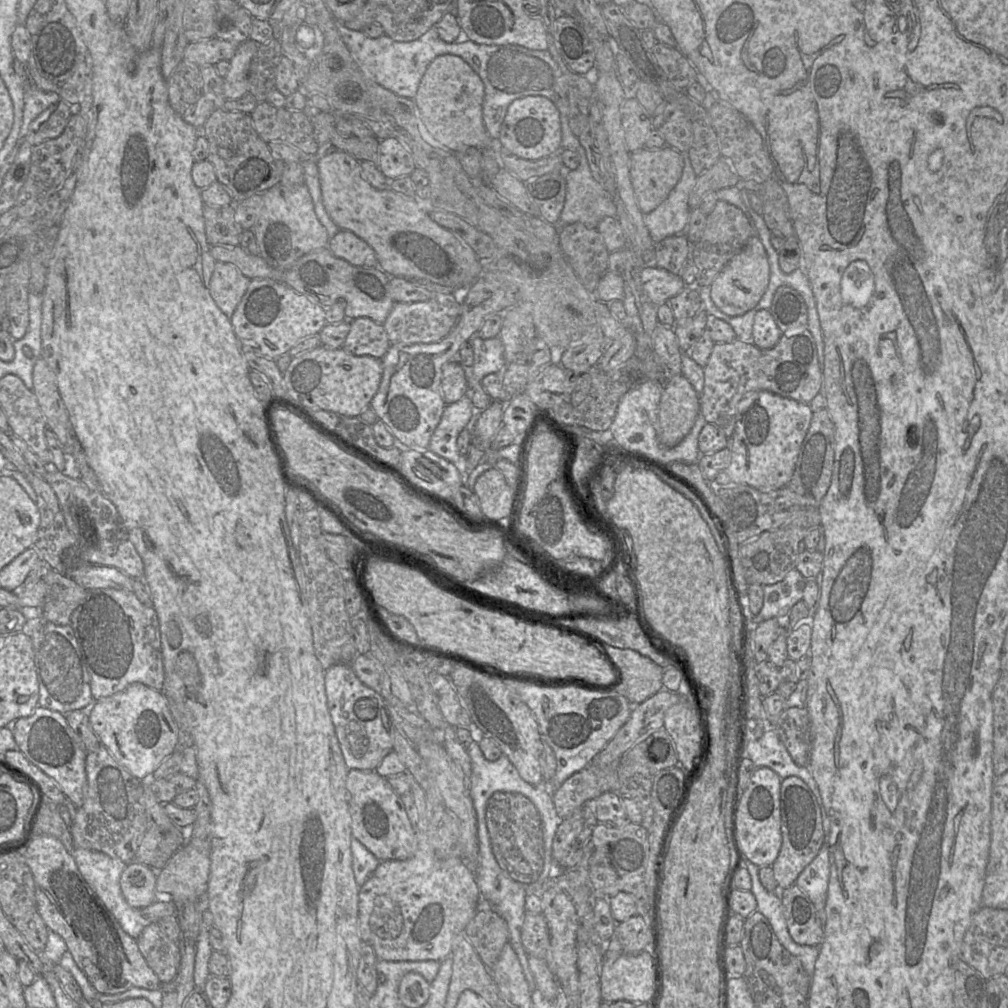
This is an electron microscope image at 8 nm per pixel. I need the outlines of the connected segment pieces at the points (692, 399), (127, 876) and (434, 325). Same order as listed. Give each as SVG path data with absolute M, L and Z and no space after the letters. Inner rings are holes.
M683 375L669 378L662 387L658 409L658 439L666 448L677 446L700 415L699 393Z
M130 862L120 877L121 892L127 903L137 909L156 901L157 874L142 863Z
M434 293L427 301L394 303L383 327L392 345L434 343L445 338L456 325L462 305L452 294Z

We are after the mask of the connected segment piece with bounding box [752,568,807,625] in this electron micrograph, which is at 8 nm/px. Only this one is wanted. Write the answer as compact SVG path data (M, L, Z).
M794 568L782 581L763 586L763 607L752 622L757 625L771 618L786 618L791 608L802 600L806 582L807 579Z

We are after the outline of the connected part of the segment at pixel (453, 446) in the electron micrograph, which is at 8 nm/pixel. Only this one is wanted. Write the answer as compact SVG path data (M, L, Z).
M466 395L457 402L447 404L431 436L428 449L456 466L462 467L462 456L457 448L457 438L474 414L474 406Z

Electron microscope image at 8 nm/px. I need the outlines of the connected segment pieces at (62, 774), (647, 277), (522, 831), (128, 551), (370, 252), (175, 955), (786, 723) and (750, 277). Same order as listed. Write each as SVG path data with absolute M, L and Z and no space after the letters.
M38 706L25 718L7 726L11 729L18 750L35 766L56 781L66 798L79 808L84 801L87 777L87 751L80 737L70 728L65 716L57 711Z
M646 267L639 270L639 285L641 286L642 291L649 298L649 300L657 305L661 305L668 299L678 295L686 287L696 287L698 293L700 288L697 286L687 286L678 275L675 275L667 270L658 267Z
M495 792L487 801L485 818L491 849L500 868L514 881L535 882L543 870L544 842L541 819L533 803L519 793Z
M48 471L44 480L53 489L69 531L78 540L86 561L115 567L132 578L143 578L144 564L123 526L114 504L100 490L92 490L80 479L60 471Z
M340 230L334 237L330 238L327 248L334 256L354 266L378 266L375 251L351 231Z
M158 922L146 926L136 941L147 964L160 982L171 982L178 973L182 958L178 942L170 940Z
M806 707L786 708L775 722L775 730L794 762L808 767L811 754L811 723Z
M752 236L717 275L710 286L710 295L717 308L728 316L742 316L754 310L770 280L770 266L766 250L758 236Z

